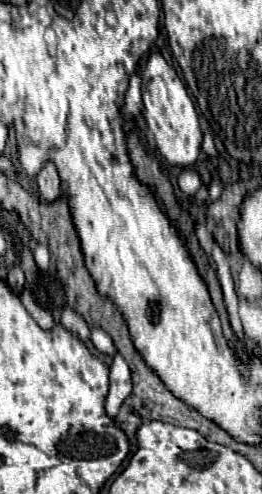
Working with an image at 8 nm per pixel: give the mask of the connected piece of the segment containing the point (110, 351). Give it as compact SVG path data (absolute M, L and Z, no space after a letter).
M101 328L91 329L90 340L101 354L112 357L117 353L111 337Z

